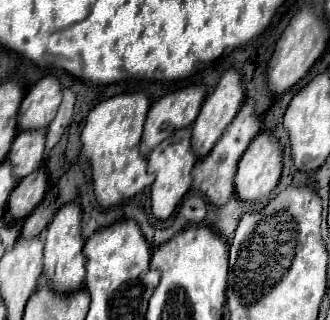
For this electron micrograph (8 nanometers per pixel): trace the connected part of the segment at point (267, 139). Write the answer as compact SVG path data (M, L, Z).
M260 132L238 162L234 176L236 196L246 202L262 202L276 188L282 174L282 148L270 132Z

